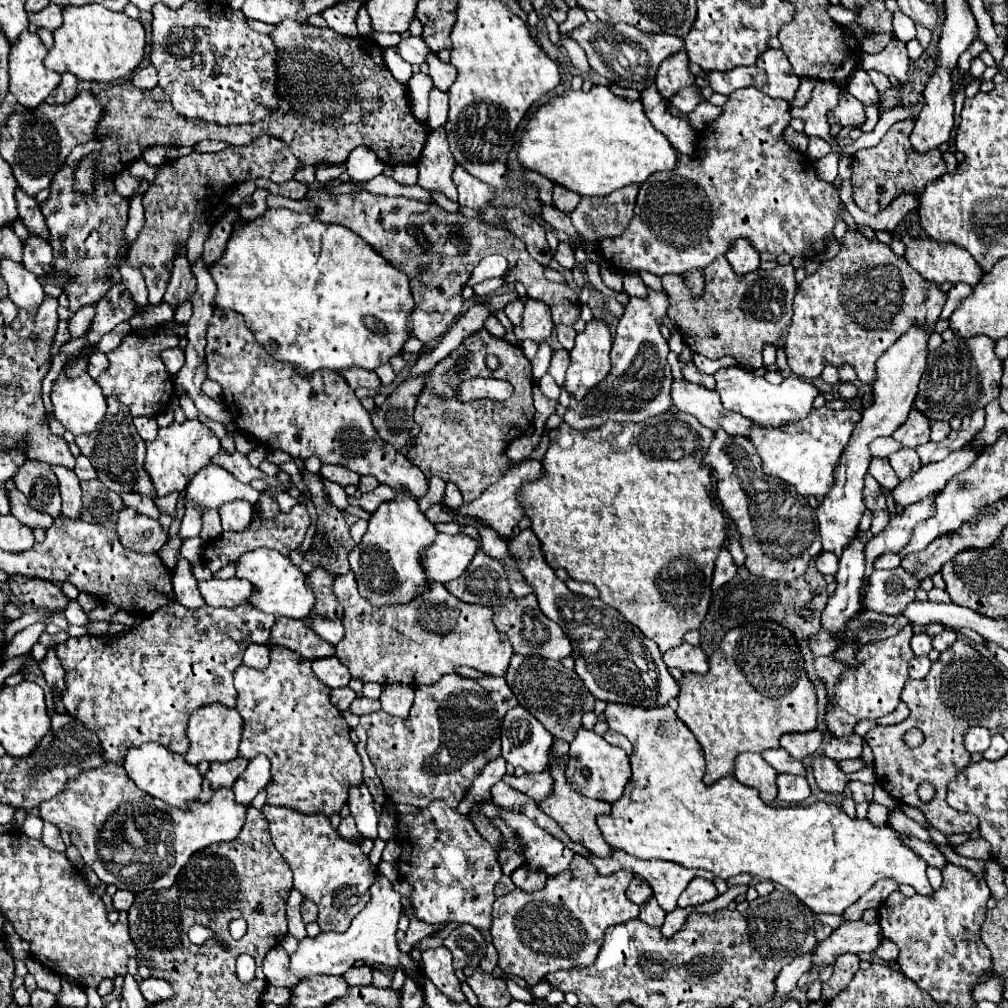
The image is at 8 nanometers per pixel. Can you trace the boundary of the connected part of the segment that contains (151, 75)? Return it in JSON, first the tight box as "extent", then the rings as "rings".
{"extent":[133,65,157,89],"rings":[[[147,65],[143,69],[139,69],[135,75],[133,75],[133,85],[135,87],[141,87],[141,89],[151,89],[157,85],[157,71],[153,65]]]}

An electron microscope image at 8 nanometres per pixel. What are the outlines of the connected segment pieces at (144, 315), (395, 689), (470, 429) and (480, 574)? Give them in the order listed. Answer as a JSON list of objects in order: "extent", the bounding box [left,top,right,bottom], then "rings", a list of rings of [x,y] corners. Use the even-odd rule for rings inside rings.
[{"extent":[129,301,187,337],"rings":[[[161,301],[159,305],[147,303],[145,307],[141,307],[141,311],[135,317],[129,319],[129,325],[133,329],[147,329],[147,327],[157,327],[157,325],[165,325],[165,323],[171,323],[173,325],[173,331],[179,337],[185,337],[187,335],[187,327],[175,321],[171,305],[165,303],[165,301]]]},{"extent":[380,685,415,718],"rings":[[[386,685],[380,696],[381,709],[391,715],[405,718],[409,713],[415,696],[415,689],[411,685]]]},{"extent":[405,329,533,501],"rings":[[[485,329],[469,335],[461,347],[457,347],[453,353],[449,353],[449,357],[445,357],[443,361],[439,361],[427,375],[425,379],[425,385],[417,397],[417,405],[415,405],[415,413],[413,413],[413,419],[415,423],[421,427],[417,439],[415,439],[415,445],[405,453],[405,457],[423,471],[423,475],[427,479],[431,477],[441,477],[443,481],[451,481],[459,487],[461,495],[463,495],[463,501],[473,501],[477,499],[489,485],[493,485],[505,471],[507,471],[507,461],[509,457],[505,455],[505,449],[507,445],[521,437],[531,421],[533,421],[533,399],[531,399],[531,389],[533,389],[533,381],[529,379],[531,375],[531,363],[529,359],[523,355],[521,347],[519,345],[511,345],[507,343],[505,339],[499,339],[499,337],[493,337],[491,333],[487,333]],[[493,351],[495,357],[499,357],[501,361],[501,369],[491,373],[487,367],[485,367],[485,357]],[[457,363],[465,363],[461,365],[463,371],[461,373],[449,373]],[[473,377],[493,377],[493,379],[505,379],[513,385],[513,395],[505,401],[491,401],[491,399],[475,399],[475,401],[467,401],[467,403],[461,403],[459,397],[457,397],[457,387],[461,381],[465,379],[473,379]]]},{"extent":[445,551,511,611],"rings":[[[477,551],[469,569],[455,579],[445,583],[447,591],[467,603],[477,603],[497,611],[497,605],[503,605],[511,597],[507,575],[495,559],[487,557],[483,551]]]}]

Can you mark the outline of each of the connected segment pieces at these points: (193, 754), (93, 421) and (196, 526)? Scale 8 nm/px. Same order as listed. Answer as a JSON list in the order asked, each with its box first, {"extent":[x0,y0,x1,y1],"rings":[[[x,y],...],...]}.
[{"extent":[185,705,243,765],"rings":[[[205,705],[191,713],[187,737],[189,737],[189,749],[185,753],[185,761],[191,765],[197,765],[199,761],[231,761],[239,753],[239,741],[241,741],[241,729],[243,721],[241,715],[235,709],[225,709],[223,705]]]},{"extent":[49,371,107,435],"rings":[[[61,371],[53,381],[49,397],[55,407],[55,419],[61,421],[73,435],[93,433],[105,417],[107,401],[101,387],[87,373],[69,377]]]},{"extent":[179,465,261,539],"rings":[[[207,465],[205,469],[201,469],[193,481],[187,485],[187,513],[181,521],[181,529],[179,529],[179,537],[181,539],[189,539],[189,537],[197,537],[201,533],[201,513],[203,509],[217,509],[227,501],[235,501],[235,499],[246,500],[252,505],[257,503],[257,499],[261,493],[255,491],[251,485],[245,485],[241,481],[237,481],[229,471],[221,469],[219,465]]]}]

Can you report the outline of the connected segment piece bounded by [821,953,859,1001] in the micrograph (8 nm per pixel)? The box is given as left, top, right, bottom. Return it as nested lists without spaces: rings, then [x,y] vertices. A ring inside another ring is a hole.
[[[851,953],[837,957],[837,961],[833,963],[833,975],[829,981],[823,983],[823,989],[821,989],[823,1001],[831,1001],[833,995],[843,991],[853,979],[857,969],[859,969],[859,957],[853,957]]]

